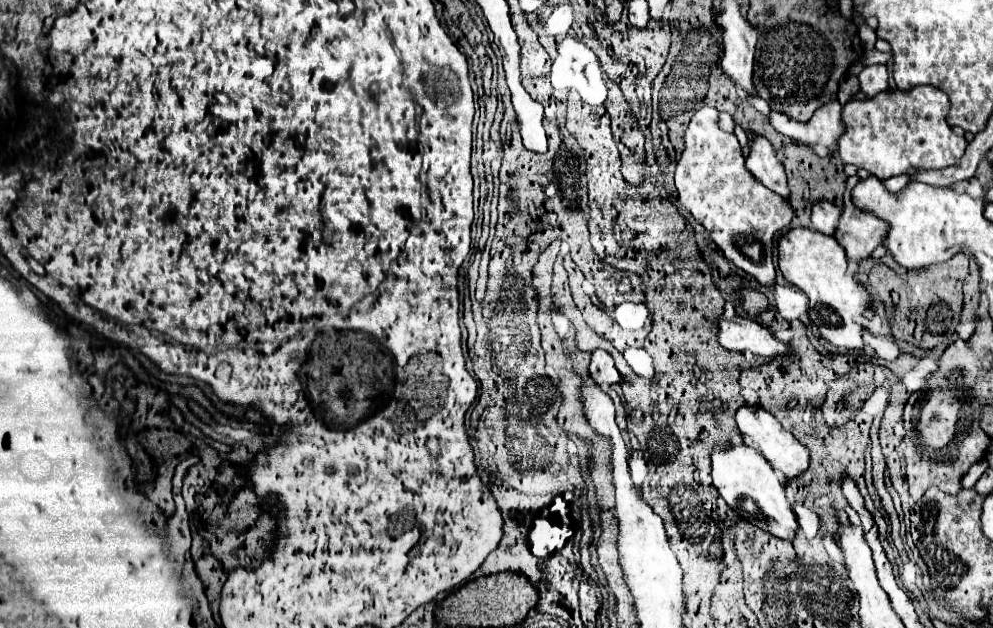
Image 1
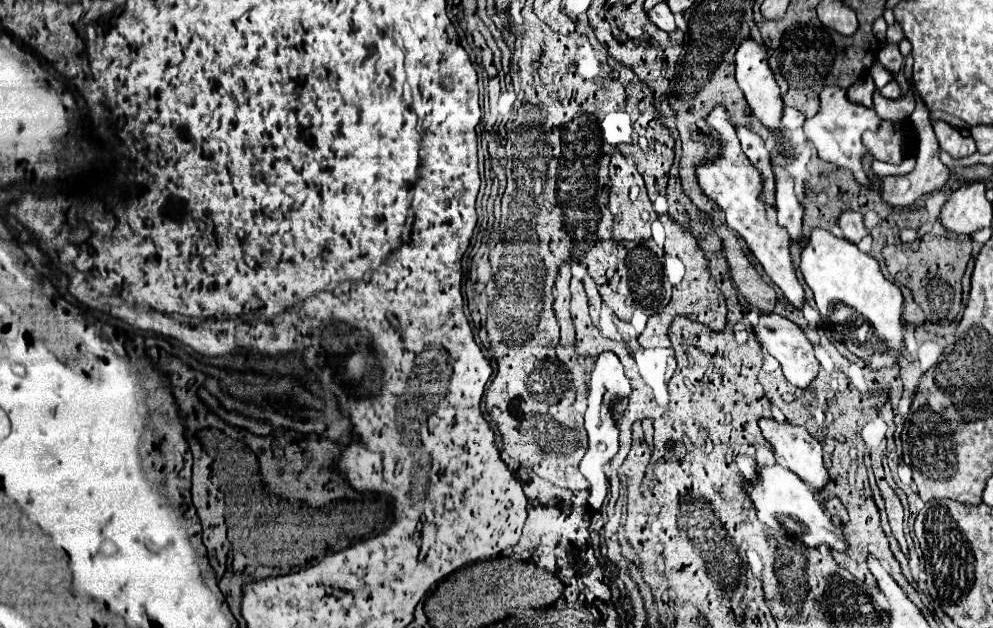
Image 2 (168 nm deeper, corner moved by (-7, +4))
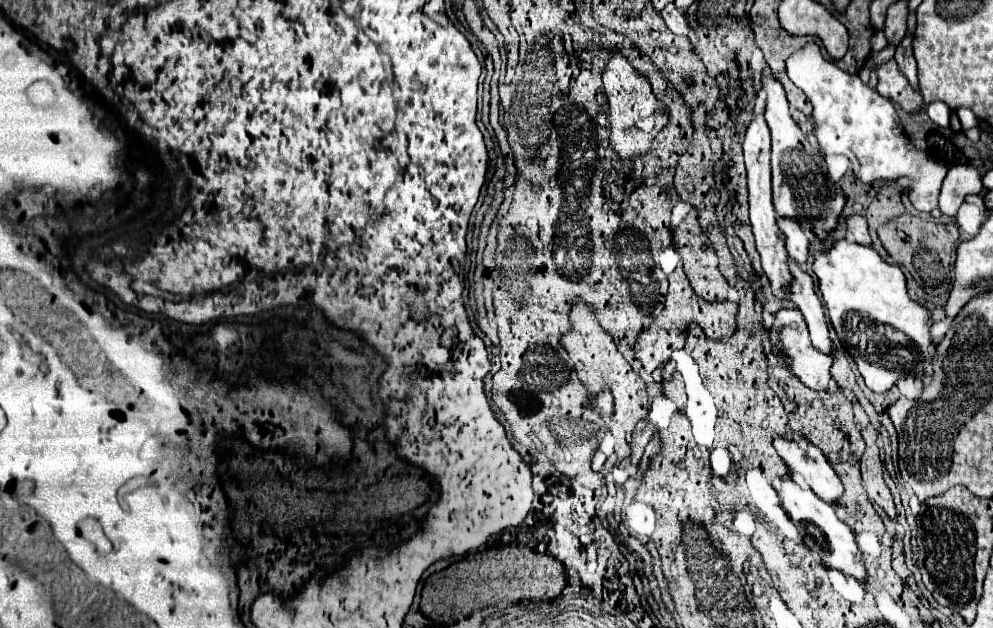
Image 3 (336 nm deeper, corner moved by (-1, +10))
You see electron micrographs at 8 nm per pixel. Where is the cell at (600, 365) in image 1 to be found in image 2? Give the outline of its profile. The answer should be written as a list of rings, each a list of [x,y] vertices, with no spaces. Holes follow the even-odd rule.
[[[604,351],[598,355],[594,371],[592,371],[592,381],[590,381],[590,393],[588,393],[588,409],[584,415],[584,429],[588,433],[588,449],[586,455],[580,461],[580,473],[590,481],[590,497],[588,497],[588,505],[596,511],[600,509],[606,493],[608,493],[608,481],[606,475],[602,471],[602,465],[606,461],[610,461],[616,451],[618,451],[618,425],[614,423],[612,415],[610,415],[610,401],[612,399],[622,399],[630,395],[630,383],[624,375],[624,367],[620,363],[620,359],[612,353],[612,351]]]

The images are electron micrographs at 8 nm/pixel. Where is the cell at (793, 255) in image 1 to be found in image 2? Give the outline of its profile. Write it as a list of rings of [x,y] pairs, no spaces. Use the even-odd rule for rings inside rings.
[[[812,229],[802,253],[800,253],[800,271],[804,275],[806,285],[812,289],[818,311],[822,319],[828,323],[832,311],[838,303],[848,305],[858,315],[864,317],[864,323],[868,325],[868,335],[864,337],[846,337],[846,335],[834,335],[836,341],[844,343],[856,357],[864,359],[872,369],[890,367],[898,361],[898,351],[902,349],[902,293],[900,289],[884,279],[880,273],[878,261],[870,255],[862,253],[854,243],[834,237],[830,231],[824,229]]]

